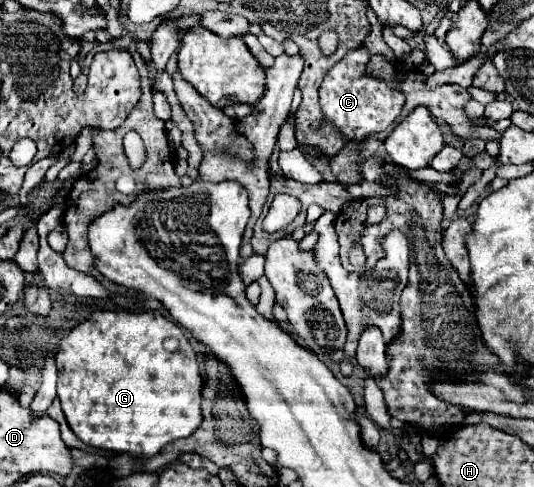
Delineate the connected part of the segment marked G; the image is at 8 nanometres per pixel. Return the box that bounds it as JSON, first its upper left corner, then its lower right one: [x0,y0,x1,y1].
[56,311,202,457]

